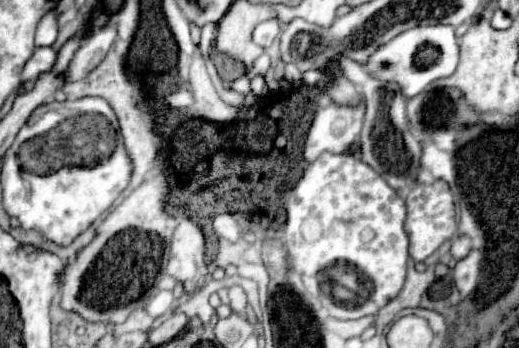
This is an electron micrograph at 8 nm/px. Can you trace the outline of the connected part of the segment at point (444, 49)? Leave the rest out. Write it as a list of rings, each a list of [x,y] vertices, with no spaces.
[[[417,26],[413,30],[407,30],[393,38],[389,44],[381,46],[375,56],[369,60],[369,70],[373,76],[381,80],[393,80],[397,82],[405,96],[417,96],[437,78],[451,76],[459,62],[459,44],[455,38],[453,26]]]

